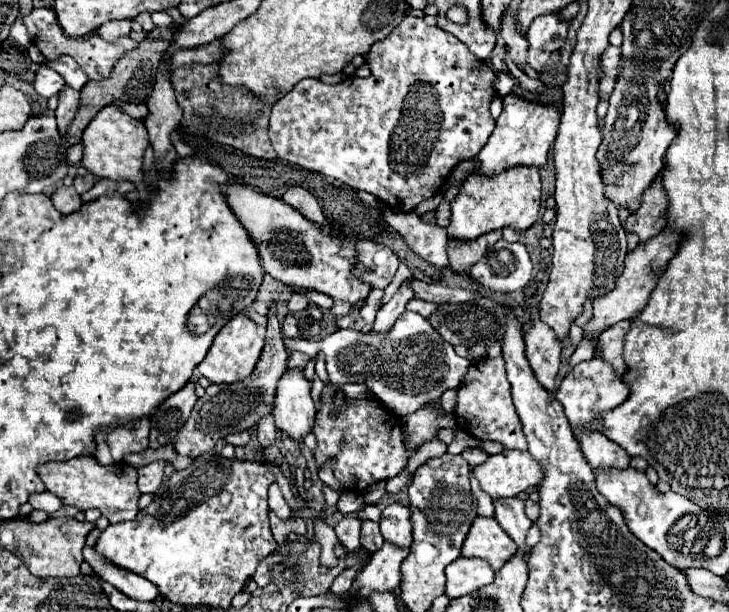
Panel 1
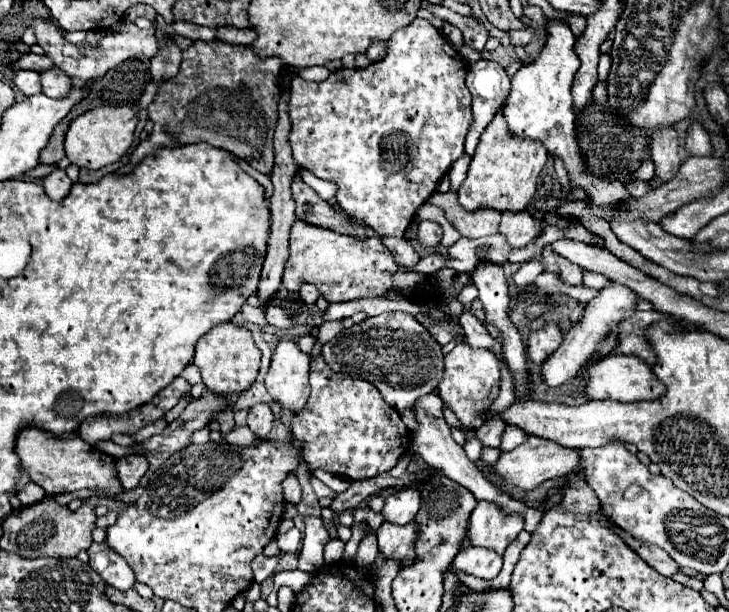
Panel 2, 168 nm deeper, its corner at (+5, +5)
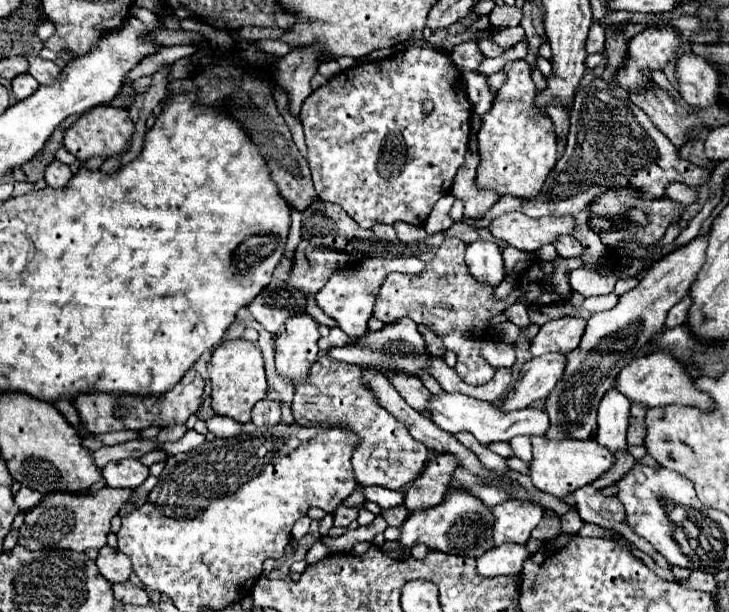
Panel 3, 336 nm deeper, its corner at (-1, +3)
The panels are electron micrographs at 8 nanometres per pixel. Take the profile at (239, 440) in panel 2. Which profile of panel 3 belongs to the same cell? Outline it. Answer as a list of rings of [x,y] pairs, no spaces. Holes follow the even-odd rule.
[[[212,416],[206,420],[206,428],[208,432],[212,432],[214,436],[218,438],[230,438],[232,434],[240,434],[244,430],[244,426],[240,422],[232,422],[228,418],[222,418],[222,416]]]

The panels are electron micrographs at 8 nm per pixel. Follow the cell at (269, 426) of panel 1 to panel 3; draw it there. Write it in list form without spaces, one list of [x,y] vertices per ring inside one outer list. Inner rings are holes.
[[[272,398],[260,400],[252,410],[252,424],[258,428],[270,428],[280,422],[280,402]]]

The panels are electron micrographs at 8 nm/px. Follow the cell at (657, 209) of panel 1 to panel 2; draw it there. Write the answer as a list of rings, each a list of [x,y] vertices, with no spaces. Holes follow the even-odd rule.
[[[662,128],[652,138],[652,160],[656,164],[656,176],[648,180],[652,188],[662,186],[664,182],[670,182],[674,174],[680,168],[680,154],[678,154],[680,142],[674,128]]]

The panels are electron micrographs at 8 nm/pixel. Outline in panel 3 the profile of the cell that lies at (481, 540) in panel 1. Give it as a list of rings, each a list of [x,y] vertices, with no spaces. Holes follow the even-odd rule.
[[[508,500],[494,506],[492,512],[496,516],[494,546],[500,546],[506,542],[526,544],[530,532],[542,520],[544,508],[538,504],[516,504],[514,500]]]

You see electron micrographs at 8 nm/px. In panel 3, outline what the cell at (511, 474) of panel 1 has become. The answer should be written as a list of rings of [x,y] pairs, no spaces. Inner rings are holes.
[[[532,436],[530,442],[532,442],[532,448],[534,448],[534,460],[530,462],[530,478],[532,478],[532,482],[534,482],[534,486],[538,490],[542,490],[546,494],[552,494],[556,498],[564,498],[568,494],[568,488],[572,492],[572,488],[578,486],[578,482],[576,482],[578,476],[584,478],[582,486],[588,486],[594,480],[598,480],[602,474],[606,474],[614,466],[614,462],[616,462],[614,454],[608,452],[608,448],[596,444],[594,438],[590,438],[590,440],[558,440],[558,442],[548,442],[544,438]]]

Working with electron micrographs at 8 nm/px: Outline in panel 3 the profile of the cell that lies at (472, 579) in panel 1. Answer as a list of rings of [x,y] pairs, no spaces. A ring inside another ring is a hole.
[[[502,544],[476,558],[476,568],[482,576],[520,574],[520,568],[524,566],[524,560],[528,560],[528,556],[530,552],[520,544]]]

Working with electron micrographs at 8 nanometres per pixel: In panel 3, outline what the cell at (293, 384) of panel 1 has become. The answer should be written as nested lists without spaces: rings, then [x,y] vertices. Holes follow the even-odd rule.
[[[308,314],[288,318],[276,332],[276,370],[284,378],[302,380],[318,356],[318,324]]]

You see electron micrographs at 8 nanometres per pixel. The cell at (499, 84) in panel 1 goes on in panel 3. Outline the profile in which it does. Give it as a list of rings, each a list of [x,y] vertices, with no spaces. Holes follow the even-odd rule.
[[[464,72],[462,80],[464,80],[464,92],[466,92],[466,96],[468,96],[474,112],[480,114],[480,116],[484,116],[490,110],[492,100],[496,98],[496,92],[492,92],[488,88],[486,76],[482,76],[478,72]]]

